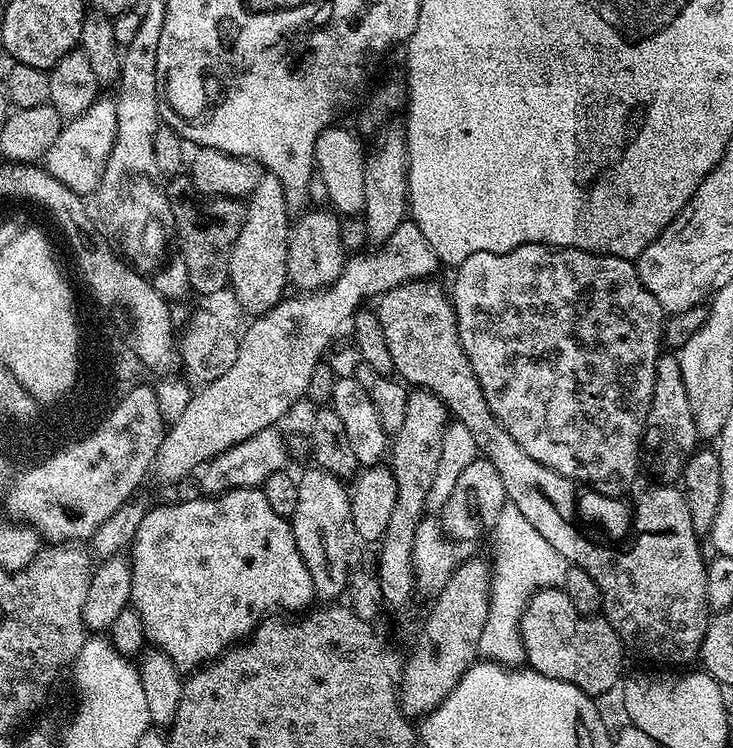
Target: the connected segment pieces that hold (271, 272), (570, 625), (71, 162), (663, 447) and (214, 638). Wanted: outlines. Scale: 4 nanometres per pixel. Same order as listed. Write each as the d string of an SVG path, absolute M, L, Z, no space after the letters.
M265 171L262 182L247 197L242 230L232 247L228 263L228 284L243 311L250 314L269 312L285 299L288 282L288 234L290 209L282 182Z
M563 587L543 588L528 600L520 619L520 641L527 667L548 678L570 682L590 697L600 698L603 692L621 683L620 671L624 668L626 649L614 626L610 626L603 615L581 614Z
M97 98L80 116L73 116L65 123L58 138L54 138L54 146L50 146L50 150L44 155L43 167L54 178L58 178L58 182L70 186L70 190L78 195L87 197L95 193L96 187L100 185L102 170L106 170L110 150L114 146L117 126L115 99Z
M661 354L656 360L654 394L644 423L643 459L646 464L648 460L648 468L657 476L657 481L676 482L683 477L686 462L697 448L696 423L690 406L690 394L686 394L686 382L682 378L680 357L676 354Z
M235 488L219 494L204 494L201 500L180 500L177 504L160 504L149 507L147 514L138 526L136 536L130 545L130 563L132 565L132 598L131 607L142 618L144 635L153 649L165 652L181 670L195 670L210 660L221 656L229 648L241 643L251 636L252 631L260 625L265 616L283 610L288 614L300 614L313 607L316 600L314 582L310 582L310 570L306 570L306 562L302 562L302 554L298 554L298 546L294 542L291 523L285 517L274 514L270 502L266 502L260 488Z

